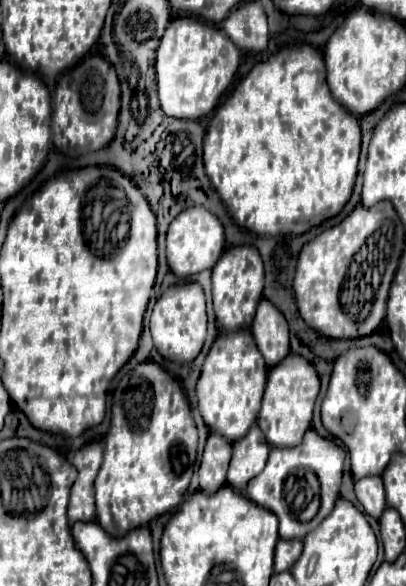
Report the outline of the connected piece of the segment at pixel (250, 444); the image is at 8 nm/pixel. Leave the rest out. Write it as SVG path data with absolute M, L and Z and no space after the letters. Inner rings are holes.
M258 424L248 430L240 442L232 444L232 460L228 470L228 484L236 488L238 492L246 490L248 480L252 480L256 474L260 474L266 466L270 446L264 442L264 434L258 428Z

